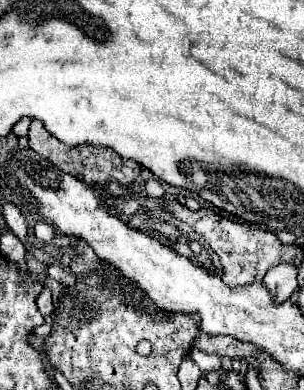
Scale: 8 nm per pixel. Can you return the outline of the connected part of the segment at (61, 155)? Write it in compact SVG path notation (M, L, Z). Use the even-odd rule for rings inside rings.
M32 120L30 124L30 132L28 132L28 146L38 152L42 158L50 160L56 168L76 176L78 180L82 180L88 186L108 186L110 182L118 182L120 186L130 186L138 176L140 176L140 166L138 162L130 162L124 158L118 158L114 154L114 150L106 150L106 148L94 148L94 146L78 146L78 148L68 148L66 144L58 142L50 132L46 132L46 128L42 126L42 122Z

